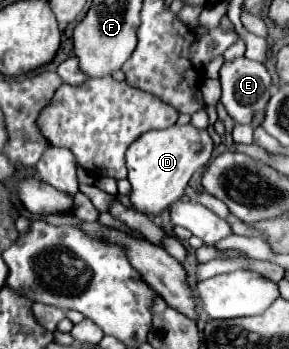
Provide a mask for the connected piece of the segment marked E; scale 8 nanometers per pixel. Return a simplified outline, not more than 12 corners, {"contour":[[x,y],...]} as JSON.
{"contour":[[255,60],[221,68],[221,104],[249,124],[269,102],[271,76]]}

